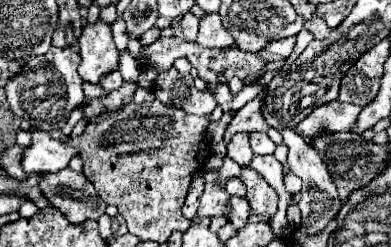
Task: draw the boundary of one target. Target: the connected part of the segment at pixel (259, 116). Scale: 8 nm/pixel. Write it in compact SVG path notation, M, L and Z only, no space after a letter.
M263 88L251 102L247 102L241 110L235 112L235 116L233 116L233 120L231 120L231 124L227 126L225 136L223 136L223 142L225 142L225 144L229 144L229 140L231 140L237 132L255 132L255 130L265 132L276 145L283 143L280 132L275 128L271 128L271 126L267 124L267 120L263 118L263 112L261 112L261 110L263 110L265 94L267 94L267 88Z

